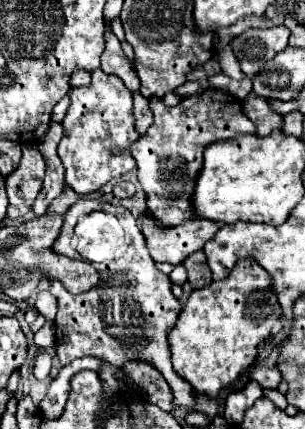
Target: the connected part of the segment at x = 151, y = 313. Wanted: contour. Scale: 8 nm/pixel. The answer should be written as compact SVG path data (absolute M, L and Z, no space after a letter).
M119 209L119 223L125 231L127 249L113 261L95 263L99 271L97 290L73 295L56 279L49 280L49 291L57 299L57 357L61 365L71 363L77 357L99 357L115 367L123 367L127 361L145 361L151 363L169 383L173 391L173 409L177 407L195 407L195 397L191 385L179 377L171 365L171 351L167 335L173 329L181 303L171 293L171 281L165 273L155 267L151 259L145 237L137 227L137 219Z

